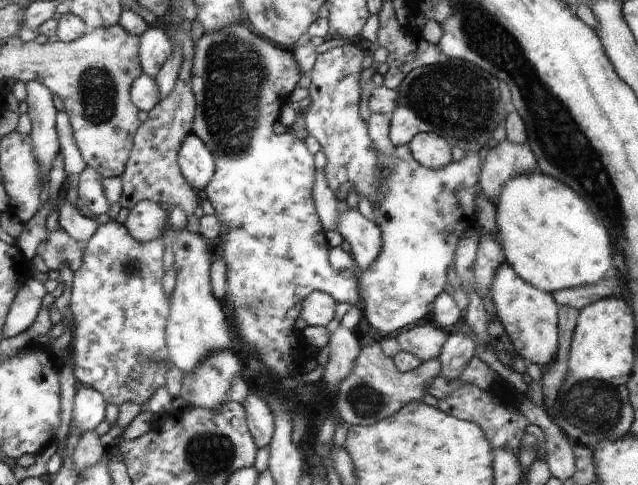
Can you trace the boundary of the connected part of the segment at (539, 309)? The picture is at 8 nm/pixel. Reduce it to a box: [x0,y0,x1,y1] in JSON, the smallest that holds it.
[490,262,559,369]

